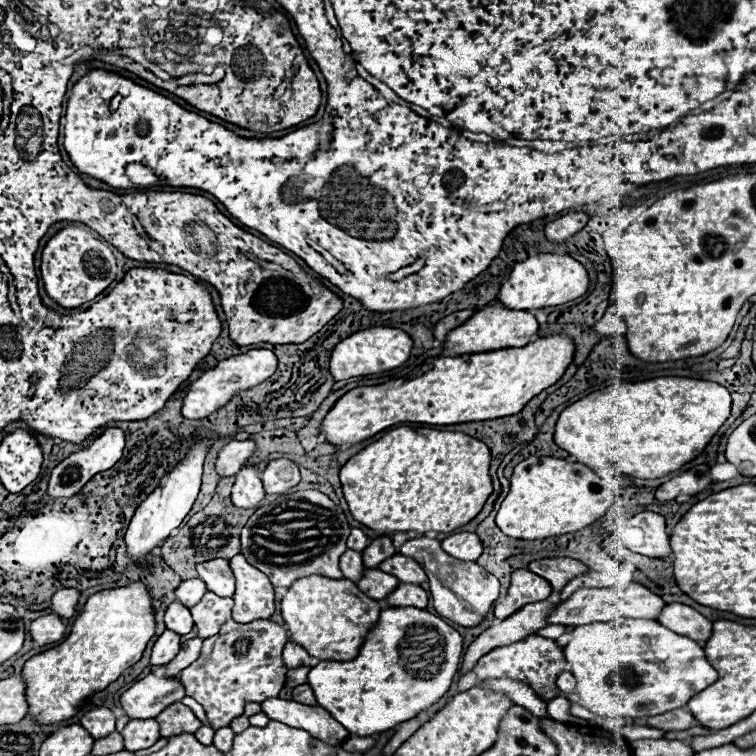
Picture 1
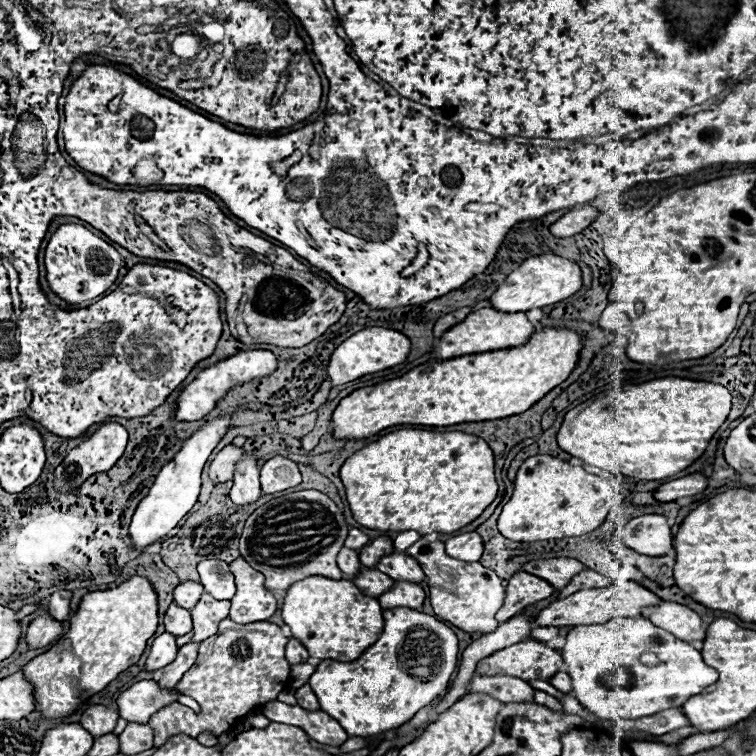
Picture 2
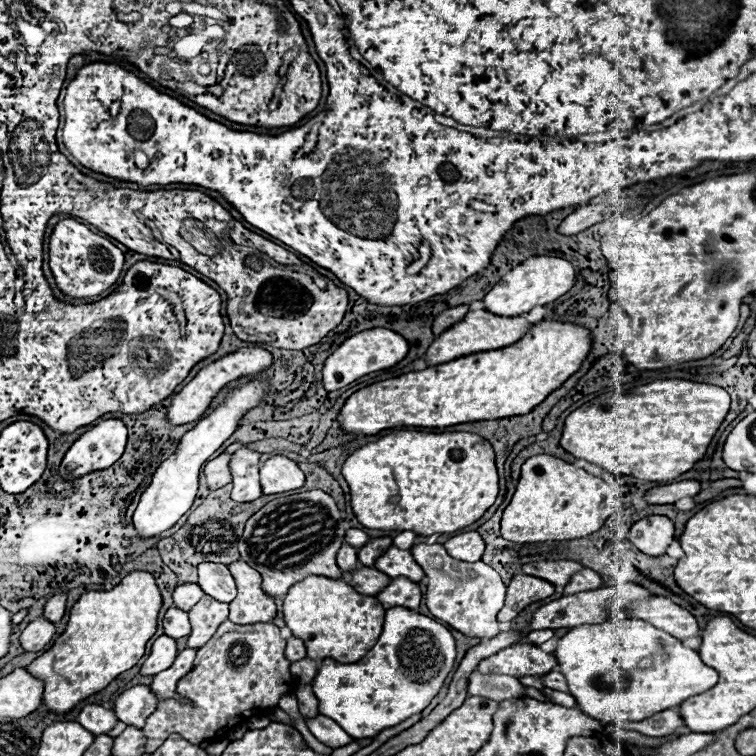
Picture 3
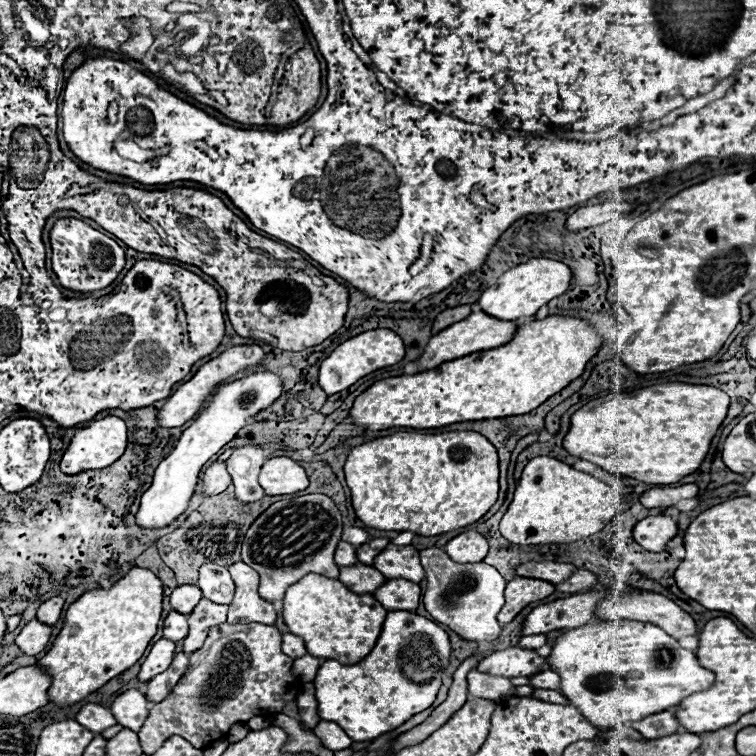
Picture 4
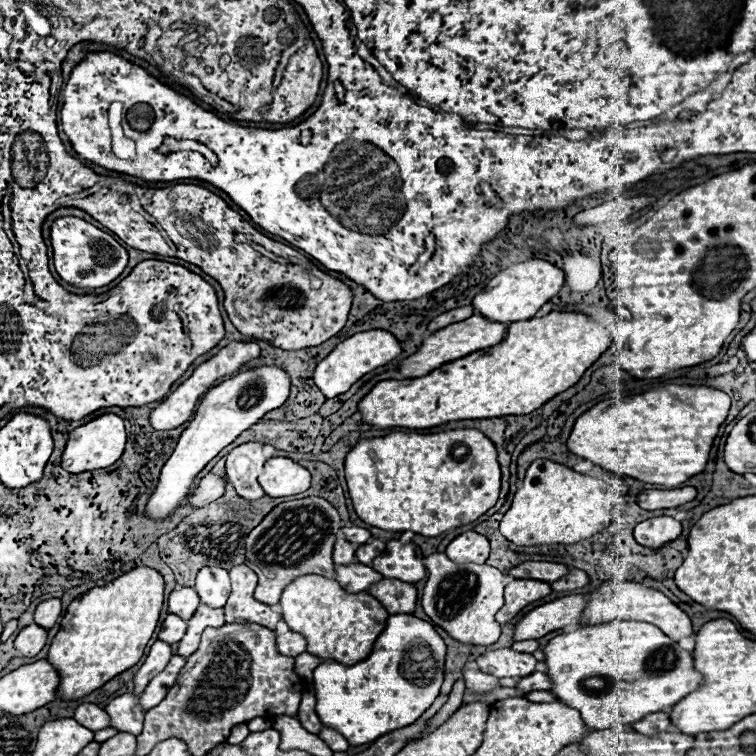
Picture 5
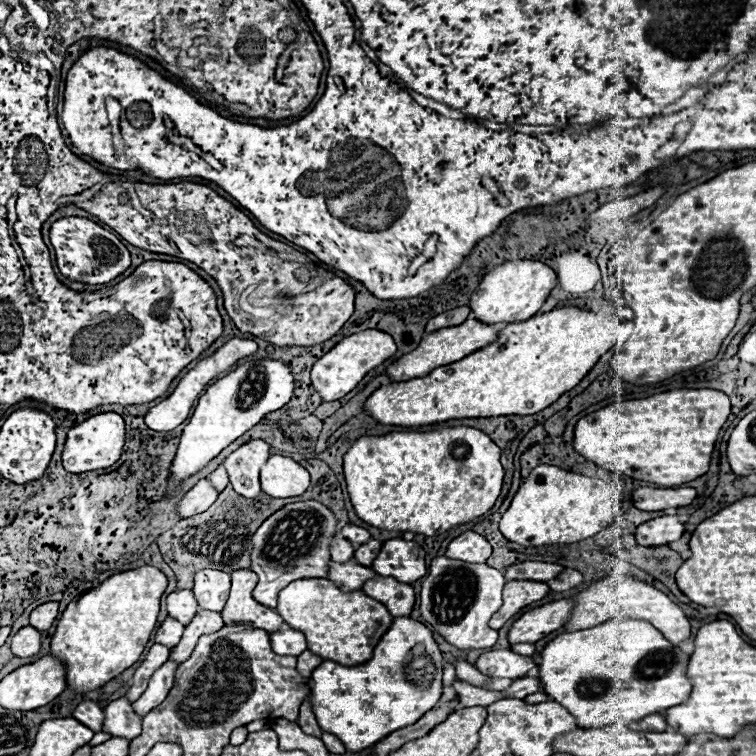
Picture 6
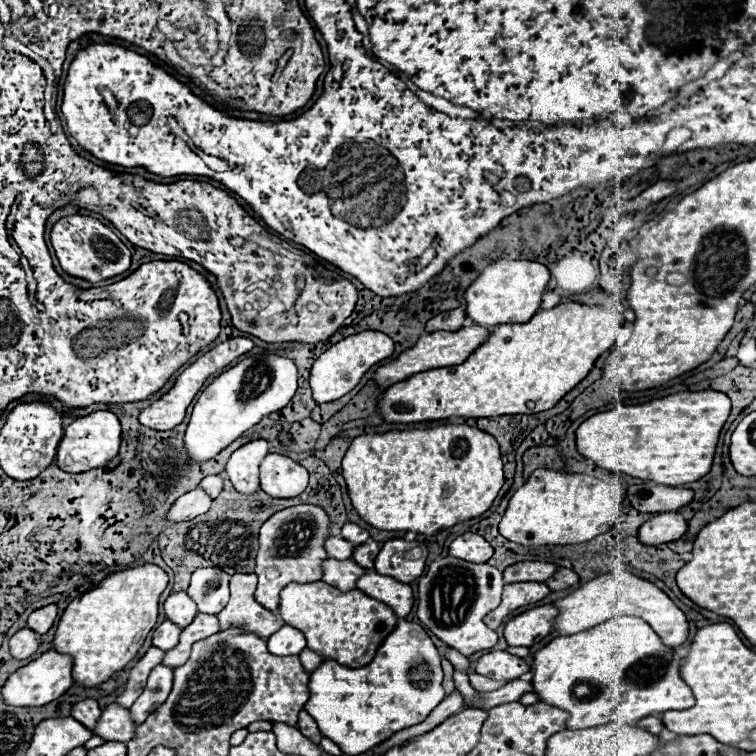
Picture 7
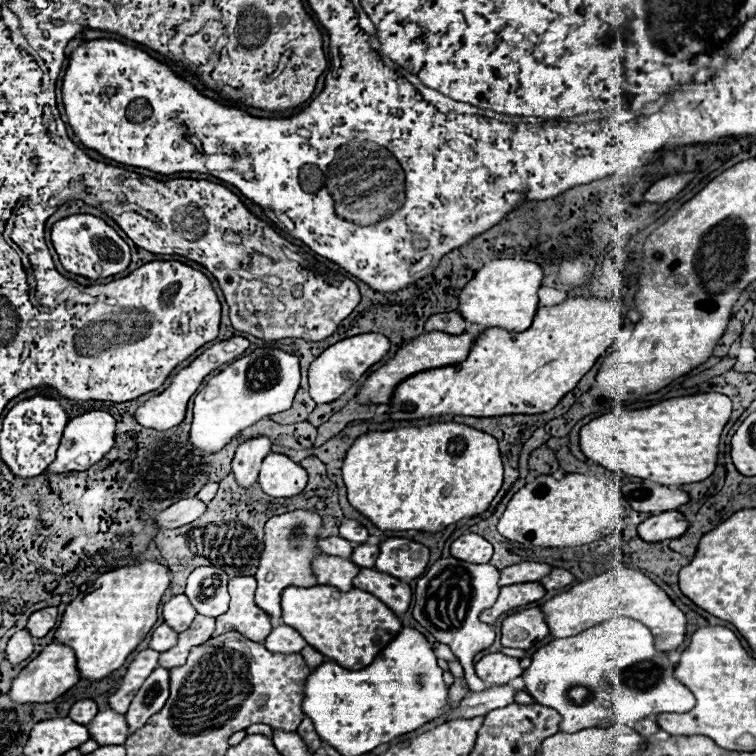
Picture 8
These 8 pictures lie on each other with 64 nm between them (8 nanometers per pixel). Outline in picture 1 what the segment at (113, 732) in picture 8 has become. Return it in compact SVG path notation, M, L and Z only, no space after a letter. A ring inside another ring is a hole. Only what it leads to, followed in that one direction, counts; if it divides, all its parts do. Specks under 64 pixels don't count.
M148 674L132 688L128 688L122 696L122 708L130 718L154 718L166 706L180 702L186 696L186 690L180 678L154 676Z

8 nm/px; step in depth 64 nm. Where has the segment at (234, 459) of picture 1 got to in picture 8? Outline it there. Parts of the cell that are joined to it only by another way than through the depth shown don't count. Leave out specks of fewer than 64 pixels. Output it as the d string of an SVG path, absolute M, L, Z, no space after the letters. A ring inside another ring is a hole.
M198 496L182 498L176 504L172 504L170 508L166 508L164 512L160 512L156 516L156 522L160 528L176 528L176 526L196 520L200 514L204 514L204 510L206 510L206 504L202 500L198 500Z

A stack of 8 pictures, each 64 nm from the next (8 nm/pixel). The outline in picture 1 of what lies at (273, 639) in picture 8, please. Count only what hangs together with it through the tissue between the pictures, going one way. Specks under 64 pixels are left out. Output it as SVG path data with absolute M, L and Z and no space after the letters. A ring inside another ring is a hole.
M288 642L284 646L284 652L282 652L282 660L284 660L284 666L286 668L298 668L298 666L310 666L312 664L312 656L298 644L294 642Z

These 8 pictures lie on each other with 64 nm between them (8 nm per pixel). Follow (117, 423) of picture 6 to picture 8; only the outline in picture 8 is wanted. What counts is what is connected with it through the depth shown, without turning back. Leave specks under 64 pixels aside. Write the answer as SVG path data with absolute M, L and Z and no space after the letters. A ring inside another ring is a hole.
M94 410L76 416L66 424L56 460L52 462L52 466L48 466L48 472L84 472L92 468L96 462L100 462L114 448L114 444L116 444L116 420L108 412Z

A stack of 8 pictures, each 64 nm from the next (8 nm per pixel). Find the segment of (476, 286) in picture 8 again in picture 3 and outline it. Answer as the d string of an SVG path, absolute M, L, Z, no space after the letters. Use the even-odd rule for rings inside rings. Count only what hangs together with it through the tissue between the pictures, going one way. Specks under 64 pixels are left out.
M532 256L524 260L520 266L510 270L486 296L486 310L500 316L520 316L532 310L534 306L544 306L560 296L564 296L576 284L576 268L562 258L554 256Z

